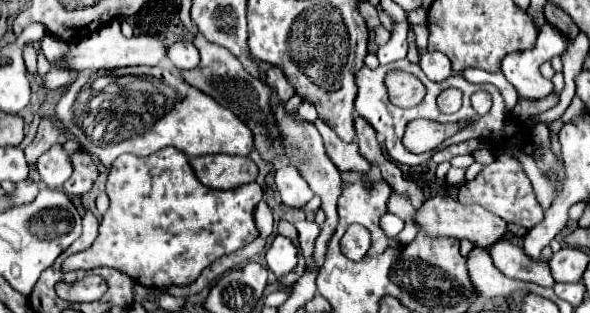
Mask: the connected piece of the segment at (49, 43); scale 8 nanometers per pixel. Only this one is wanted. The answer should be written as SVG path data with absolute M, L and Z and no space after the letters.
M45 35L42 39L41 48L44 56L50 64L56 64L69 53L69 45L53 35Z

